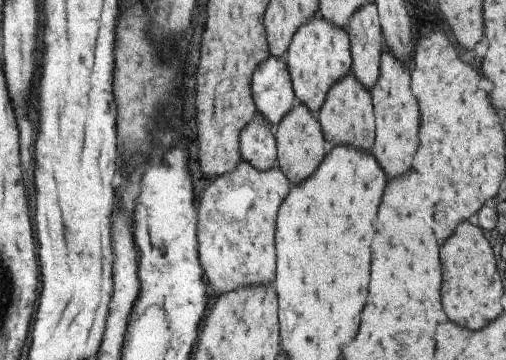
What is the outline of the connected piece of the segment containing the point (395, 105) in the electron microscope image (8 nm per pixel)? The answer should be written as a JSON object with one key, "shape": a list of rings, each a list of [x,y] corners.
{"shape":[[[386,48],[381,52],[379,76],[371,91],[375,134],[369,153],[384,171],[386,179],[404,175],[410,171],[412,155],[418,147],[418,108],[417,101],[410,93],[409,67],[393,58]]]}

